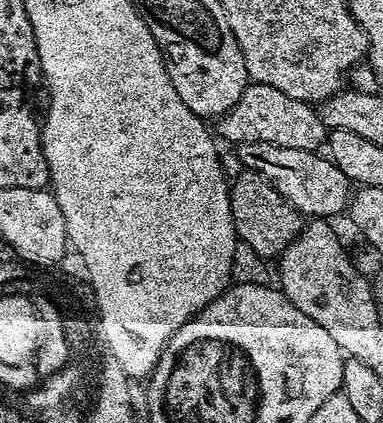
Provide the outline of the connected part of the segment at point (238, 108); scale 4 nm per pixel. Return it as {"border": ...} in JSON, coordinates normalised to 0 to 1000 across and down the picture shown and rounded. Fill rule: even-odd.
{"border":[[[658,194],[634,227],[590,267],[561,281],[559,307],[577,329],[603,340],[726,340],[736,350],[789,350],[833,357],[849,343],[856,300],[841,293],[822,248],[768,236],[768,227],[747,227],[747,217],[726,217],[726,208],[705,208],[695,199]]]}

